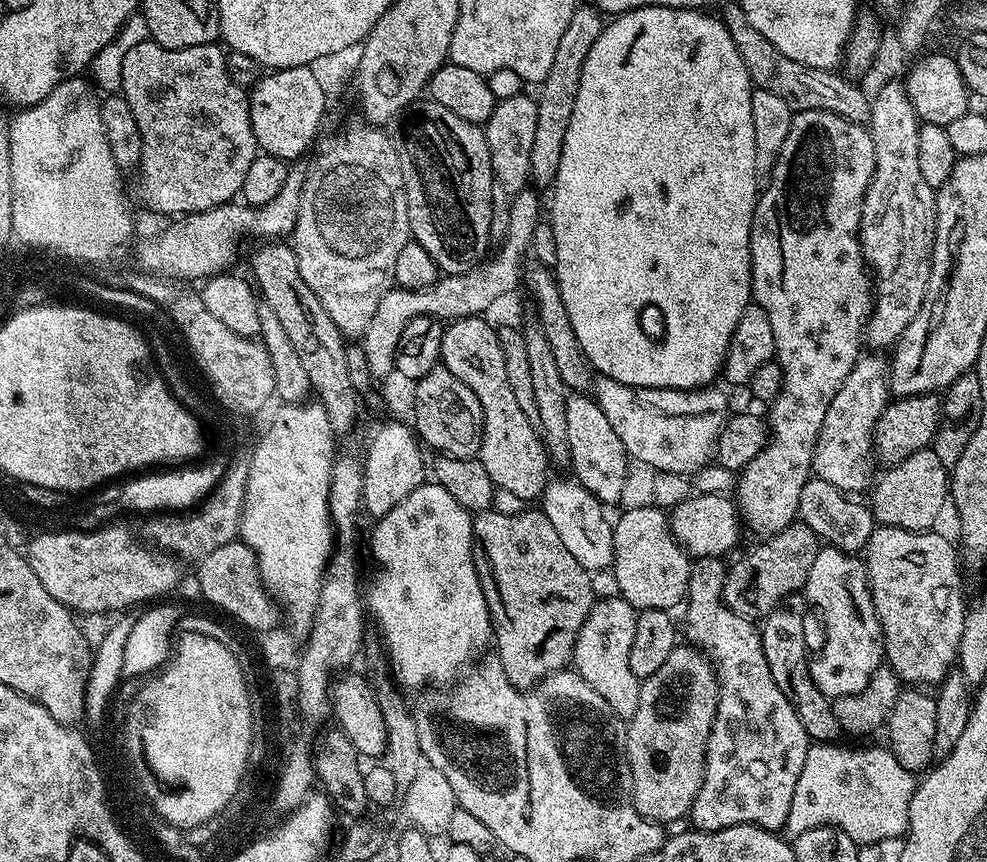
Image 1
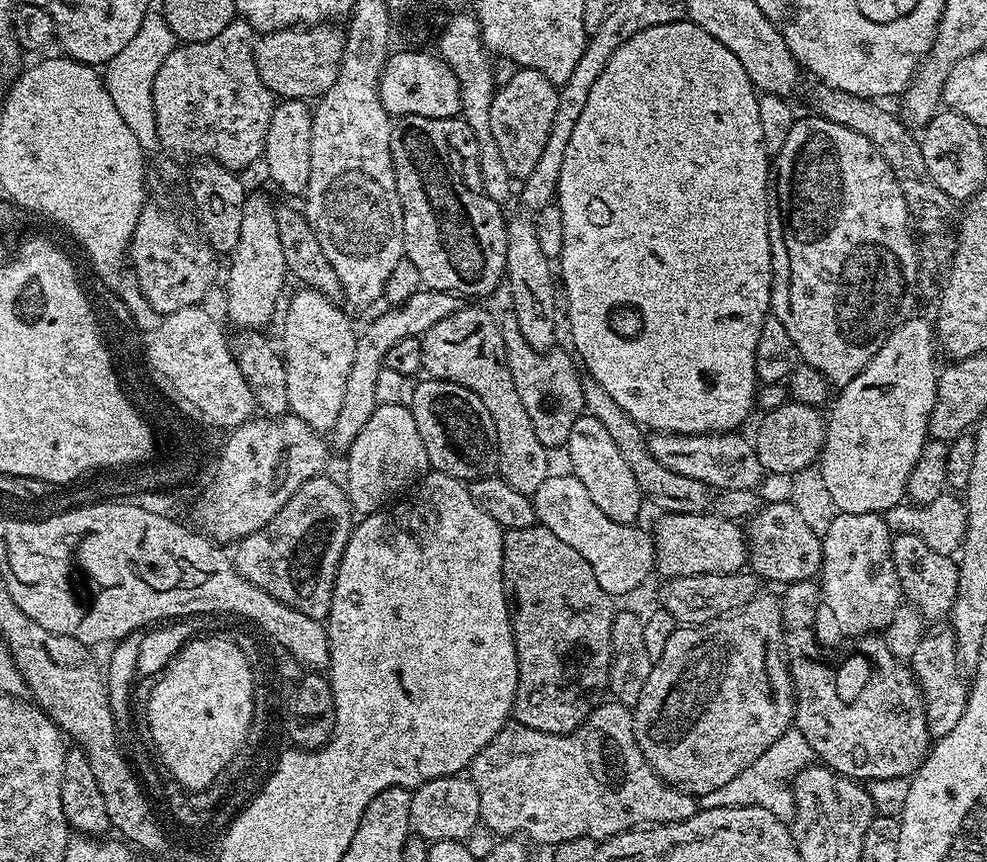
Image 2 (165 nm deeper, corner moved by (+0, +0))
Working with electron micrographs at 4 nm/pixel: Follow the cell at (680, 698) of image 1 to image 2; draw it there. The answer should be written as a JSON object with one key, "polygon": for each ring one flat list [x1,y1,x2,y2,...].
{"polygon":[[761,591,746,606,742,606,736,612,730,612,727,616,719,616,717,620,711,620,705,624,695,626,678,626,674,634,666,641,662,654,653,663,650,674,646,678,646,686,642,686,640,697,636,700,632,712,632,725,636,731,636,741,646,758,648,765,659,776,672,785,673,788,681,788,684,792,691,792,699,798,710,794,710,790,718,790,718,786,730,782,737,774,742,774,746,766,758,762,786,730,793,727,796,714,796,693,792,690,792,675,788,672,788,662,784,651,784,623,782,622,782,610,780,609,780,596]]}

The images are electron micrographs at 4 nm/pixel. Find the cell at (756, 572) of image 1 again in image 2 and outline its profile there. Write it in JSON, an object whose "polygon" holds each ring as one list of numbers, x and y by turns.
{"polygon":[[741,570,722,574,694,574,693,576,673,576,663,581,660,588,659,607,666,609,680,626,695,626,717,620,719,616,727,616,736,612,746,602,758,595,757,577,751,571]]}

